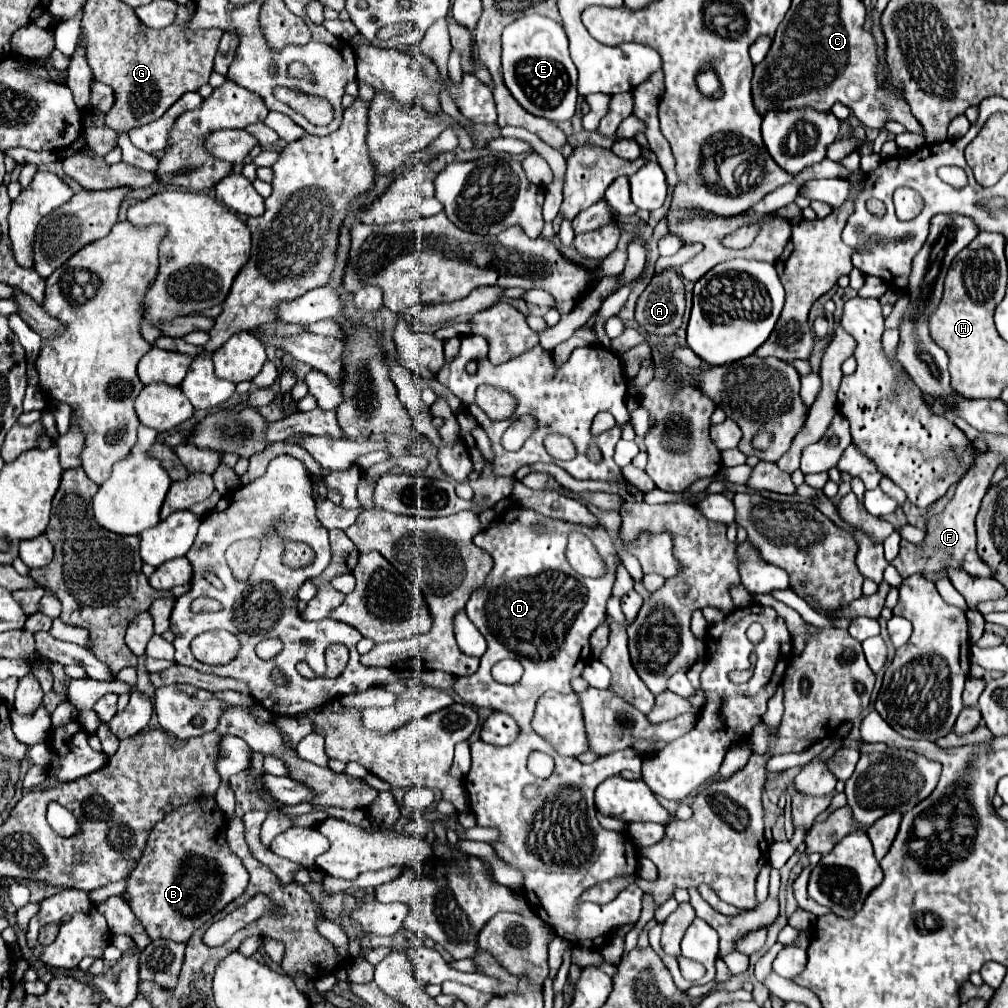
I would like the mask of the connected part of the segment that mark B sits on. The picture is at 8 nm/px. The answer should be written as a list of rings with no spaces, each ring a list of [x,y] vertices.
[[[196,798],[176,808],[174,812],[166,814],[164,820],[160,820],[152,828],[146,848],[136,868],[132,870],[132,876],[128,878],[128,890],[126,890],[130,894],[132,912],[144,924],[152,940],[164,938],[164,940],[188,944],[194,930],[198,930],[208,920],[212,920],[214,914],[218,914],[222,908],[226,908],[232,900],[242,896],[242,892],[246,890],[250,876],[242,860],[234,856],[234,852],[230,852],[226,844],[226,828],[228,822],[214,798]]]

